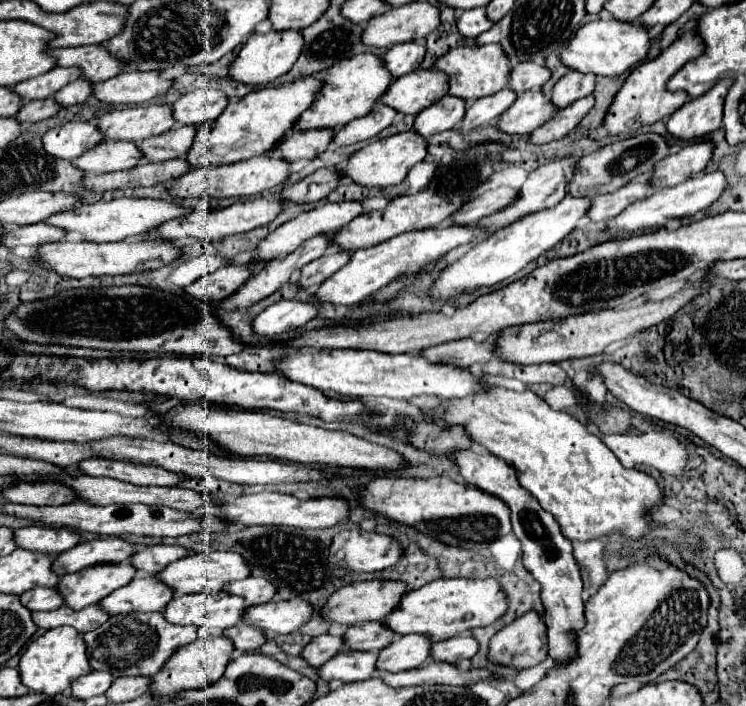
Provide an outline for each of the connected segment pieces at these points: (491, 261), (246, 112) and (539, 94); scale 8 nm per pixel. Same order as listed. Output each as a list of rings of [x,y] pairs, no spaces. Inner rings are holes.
[[[567,194],[557,206],[549,210],[539,210],[537,214],[527,214],[525,218],[519,218],[519,222],[511,222],[509,226],[503,226],[489,234],[483,242],[477,242],[463,258],[459,258],[455,264],[447,266],[441,276],[435,280],[431,294],[439,300],[449,300],[461,292],[471,292],[481,286],[493,286],[521,268],[525,268],[531,260],[539,258],[543,252],[551,250],[557,242],[561,242],[565,236],[569,236],[577,222],[583,220],[591,206],[591,196],[573,196]]]
[[[305,76],[277,88],[261,88],[253,90],[243,96],[239,102],[231,102],[225,108],[215,124],[205,124],[193,148],[187,154],[187,162],[193,168],[205,166],[219,166],[219,164],[233,164],[239,160],[249,160],[261,154],[267,154],[275,144],[279,144],[295,126],[297,118],[313,104],[313,98],[321,92],[321,78],[319,76]]]
[[[541,88],[527,90],[505,114],[501,114],[497,128],[507,134],[531,134],[537,126],[549,122],[553,114],[557,114],[557,108],[549,102]]]

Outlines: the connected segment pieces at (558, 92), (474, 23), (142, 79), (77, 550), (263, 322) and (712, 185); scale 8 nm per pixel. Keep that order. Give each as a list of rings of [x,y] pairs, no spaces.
[[[569,70],[565,76],[559,78],[559,82],[553,88],[553,102],[559,108],[565,108],[573,104],[579,98],[589,96],[595,90],[595,80],[597,76],[593,74],[581,74],[577,70]]]
[[[485,8],[465,10],[465,12],[459,12],[459,16],[457,16],[457,28],[467,38],[477,38],[485,30],[489,30],[491,26],[493,26],[493,22],[489,22]]]
[[[123,72],[111,80],[93,84],[93,94],[107,102],[107,104],[145,104],[153,98],[159,98],[163,94],[167,94],[173,86],[173,80],[167,80],[161,76],[161,72]]]
[[[115,536],[95,538],[95,540],[89,540],[89,542],[81,542],[81,544],[73,546],[71,550],[61,552],[55,558],[53,570],[59,576],[65,576],[65,574],[79,572],[79,570],[83,570],[87,566],[95,566],[95,564],[125,562],[135,552],[137,552],[137,546],[123,540],[123,538],[115,538]]]
[[[295,298],[279,300],[279,302],[271,304],[267,310],[263,310],[253,320],[253,332],[271,338],[271,336],[291,332],[291,330],[305,326],[317,314],[319,314],[319,304],[301,302]]]
[[[717,170],[717,172],[711,172],[711,174],[703,174],[699,178],[691,178],[683,184],[679,184],[679,186],[673,186],[673,188],[655,190],[655,194],[633,202],[633,206],[623,210],[619,216],[611,218],[609,228],[613,232],[621,232],[621,230],[633,232],[633,230],[641,230],[641,228],[645,228],[645,230],[661,228],[671,218],[685,218],[685,216],[697,214],[699,210],[707,210],[713,202],[717,202],[717,198],[727,190],[727,186],[729,184],[727,184],[725,174],[721,170]]]

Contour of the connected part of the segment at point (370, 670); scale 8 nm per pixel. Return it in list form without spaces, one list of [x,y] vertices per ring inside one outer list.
[[[345,650],[331,658],[327,664],[319,668],[319,676],[325,680],[343,680],[343,682],[357,682],[373,678],[377,672],[377,654],[375,652],[353,652]]]

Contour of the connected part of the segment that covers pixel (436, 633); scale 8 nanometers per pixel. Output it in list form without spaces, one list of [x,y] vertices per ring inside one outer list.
[[[439,578],[405,594],[401,608],[389,614],[385,626],[397,634],[427,634],[433,642],[439,642],[459,636],[471,628],[489,626],[501,618],[507,608],[507,594],[495,578]]]

